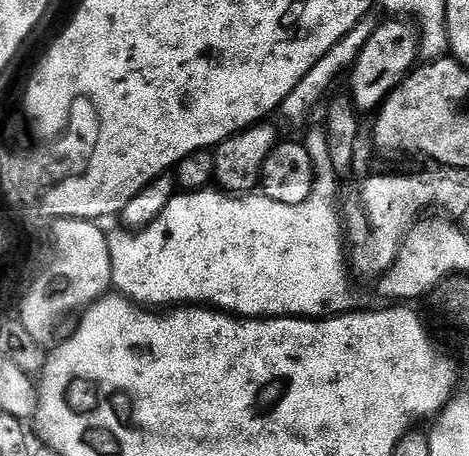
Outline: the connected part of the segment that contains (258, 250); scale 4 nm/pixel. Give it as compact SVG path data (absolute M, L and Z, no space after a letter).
M318 126L311 130L308 147L316 173L314 185L312 194L308 194L308 198L304 198L304 202L296 206L288 206L284 202L272 202L272 198L261 194L236 197L221 190L213 190L214 192L210 192L211 190L183 191L181 194L175 194L164 206L159 216L146 228L141 228L134 233L128 230L111 231L109 238L113 287L126 299L133 300L135 304L145 306L150 310L166 310L171 306L209 306L235 318L326 318L331 314L345 314L351 311L355 304L354 292L350 289L352 278L348 273L348 249L344 243L344 226L340 221L340 192L338 196L340 172L332 162L332 150L328 150L325 127Z

